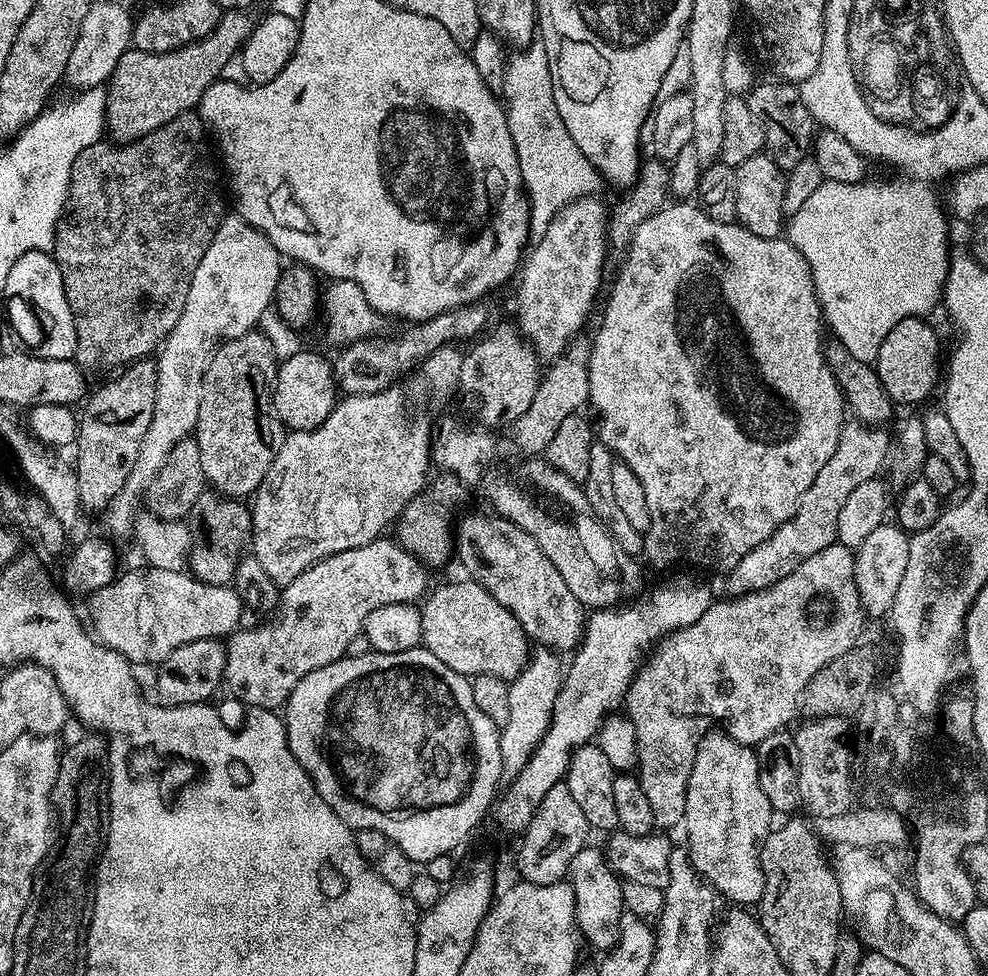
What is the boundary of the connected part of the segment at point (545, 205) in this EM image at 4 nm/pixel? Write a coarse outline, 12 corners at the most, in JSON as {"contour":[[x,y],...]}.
{"contour":[[544,42],[503,67],[508,126],[529,200],[546,230],[602,177],[557,106]]}

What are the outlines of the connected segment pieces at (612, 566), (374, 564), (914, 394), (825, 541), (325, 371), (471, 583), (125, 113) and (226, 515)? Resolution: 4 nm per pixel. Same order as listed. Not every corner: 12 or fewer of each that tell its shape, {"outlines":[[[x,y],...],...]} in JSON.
{"outlines":[[[544,458],[484,476],[588,610],[640,588],[633,553]],[[392,538],[283,585],[227,637],[223,691],[279,709],[429,569]],[[898,322],[874,367],[893,405],[920,404],[942,374],[940,340]],[[845,423],[792,518],[726,573],[729,597],[774,586],[837,543],[838,513],[885,467],[883,427]],[[331,359],[279,361],[272,410],[285,429],[330,418],[338,387]],[[478,581],[433,587],[423,647],[469,678],[528,664],[518,618]],[[228,10],[206,38],[129,48],[106,85],[113,141],[197,107],[252,33]],[[205,490],[193,504],[204,542],[191,575],[229,585],[251,541],[251,509]]]}

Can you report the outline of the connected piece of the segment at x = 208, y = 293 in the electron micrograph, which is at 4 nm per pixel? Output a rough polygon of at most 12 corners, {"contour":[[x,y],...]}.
{"contour":[[221,220],[155,353],[150,430],[107,535],[133,531],[154,474],[196,431],[202,378],[273,307],[282,257]]}

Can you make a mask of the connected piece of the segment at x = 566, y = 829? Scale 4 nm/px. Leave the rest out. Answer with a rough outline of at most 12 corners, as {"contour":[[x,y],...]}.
{"contour":[[561,782],[546,790],[515,849],[521,881],[558,884],[589,843]]}

